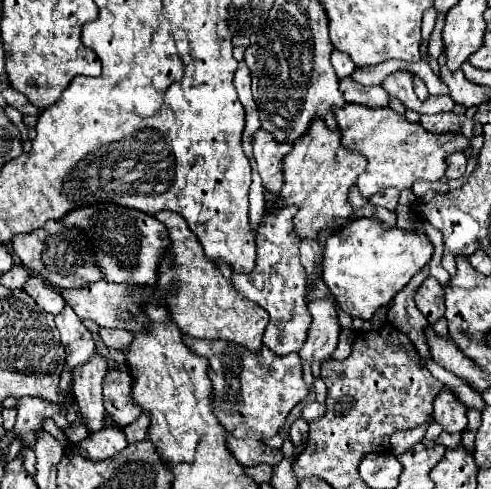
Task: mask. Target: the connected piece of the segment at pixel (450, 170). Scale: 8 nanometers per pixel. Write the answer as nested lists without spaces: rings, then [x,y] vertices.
[[[453,153],[447,157],[447,171],[445,171],[445,179],[461,179],[465,173],[465,165],[467,159],[463,153]]]

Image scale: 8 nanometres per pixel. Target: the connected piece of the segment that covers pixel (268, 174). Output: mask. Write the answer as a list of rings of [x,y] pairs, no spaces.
[[[259,129],[253,141],[253,153],[257,161],[257,171],[263,179],[263,187],[267,191],[281,191],[283,175],[281,175],[281,159],[293,149],[293,143],[277,143],[269,131]]]

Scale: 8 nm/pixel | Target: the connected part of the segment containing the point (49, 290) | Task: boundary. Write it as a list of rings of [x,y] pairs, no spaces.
[[[33,275],[27,283],[25,283],[25,287],[23,287],[35,301],[37,301],[37,305],[41,305],[45,311],[49,311],[49,313],[53,313],[53,315],[59,315],[61,311],[63,311],[63,307],[65,307],[65,301],[63,301],[63,297],[61,297],[61,291],[57,291],[55,287],[51,287],[51,285],[47,285],[41,277],[37,277],[37,275]]]

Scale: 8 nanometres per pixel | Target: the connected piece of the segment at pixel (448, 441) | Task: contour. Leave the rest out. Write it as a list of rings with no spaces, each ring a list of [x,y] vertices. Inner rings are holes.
[[[441,433],[437,439],[433,439],[433,441],[429,441],[429,439],[421,439],[421,443],[425,445],[425,447],[437,447],[437,445],[443,445],[443,447],[449,447],[449,449],[455,449],[459,443],[461,443],[461,433]]]

